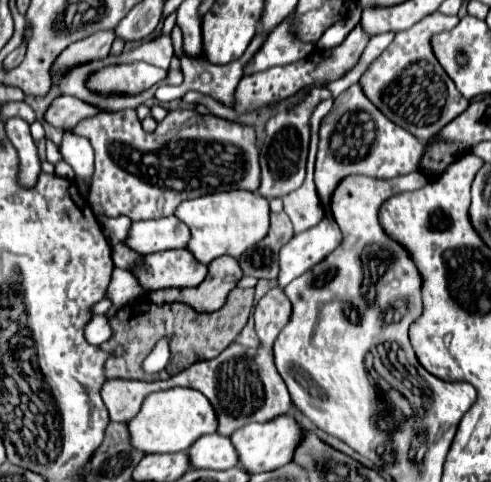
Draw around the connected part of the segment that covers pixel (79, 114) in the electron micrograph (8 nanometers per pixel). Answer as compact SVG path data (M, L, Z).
M58 96L48 110L44 112L44 120L54 126L54 128L62 128L62 130L70 130L72 126L76 126L80 120L90 118L94 114L98 114L100 110L96 110L94 106L72 98L72 96Z

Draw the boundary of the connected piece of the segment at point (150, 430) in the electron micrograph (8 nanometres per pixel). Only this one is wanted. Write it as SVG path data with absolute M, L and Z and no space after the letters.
M168 388L164 392L150 394L142 402L140 412L128 420L126 426L130 444L144 454L182 452L188 450L196 438L216 432L216 414L202 392L192 388Z

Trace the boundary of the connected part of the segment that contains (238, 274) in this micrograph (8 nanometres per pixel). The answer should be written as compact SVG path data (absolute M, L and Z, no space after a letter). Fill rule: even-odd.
M220 256L208 264L208 274L200 286L182 288L182 290L156 290L148 294L148 300L154 304L184 302L196 312L212 312L224 306L230 290L236 288L236 282L242 278L242 268L232 256Z

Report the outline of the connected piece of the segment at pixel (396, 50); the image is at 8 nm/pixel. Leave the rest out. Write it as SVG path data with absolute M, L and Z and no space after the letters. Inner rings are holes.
M434 12L424 16L412 28L396 32L388 50L384 50L384 54L376 58L360 78L366 96L378 106L378 110L388 118L392 118L394 124L414 134L420 142L426 142L428 138L432 138L432 134L440 132L470 104L456 90L448 74L442 70L430 46L430 36L444 30L452 30L458 24L458 20L460 20L458 16L446 16L442 12Z

